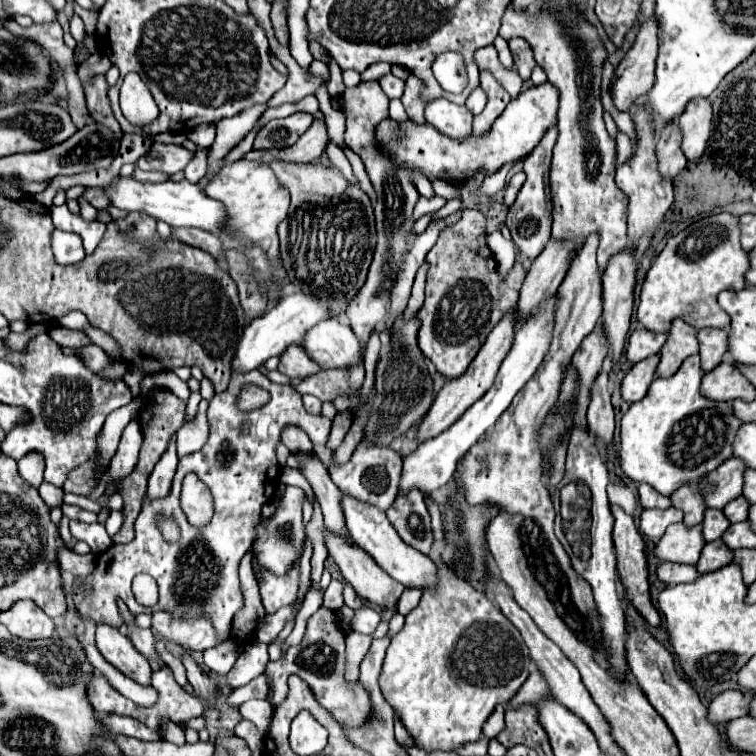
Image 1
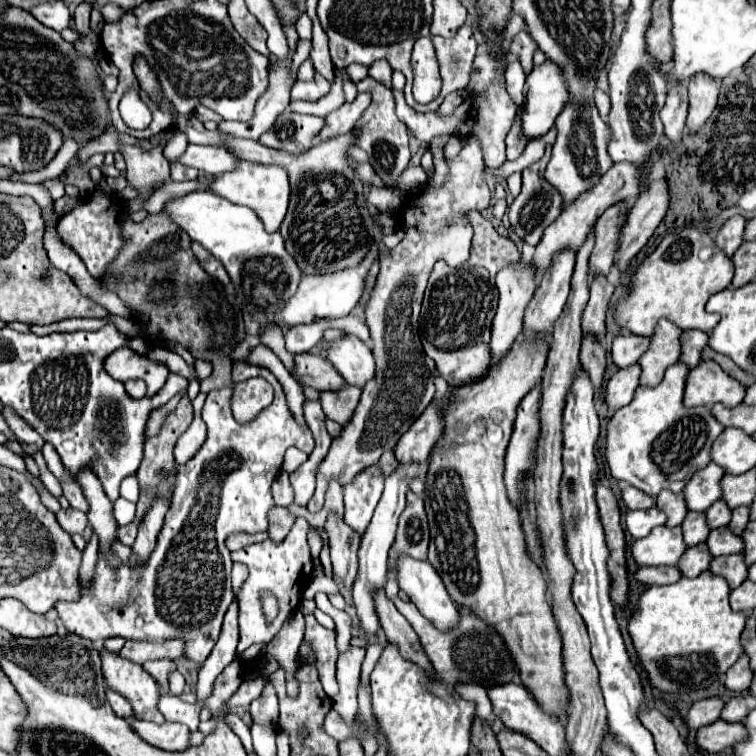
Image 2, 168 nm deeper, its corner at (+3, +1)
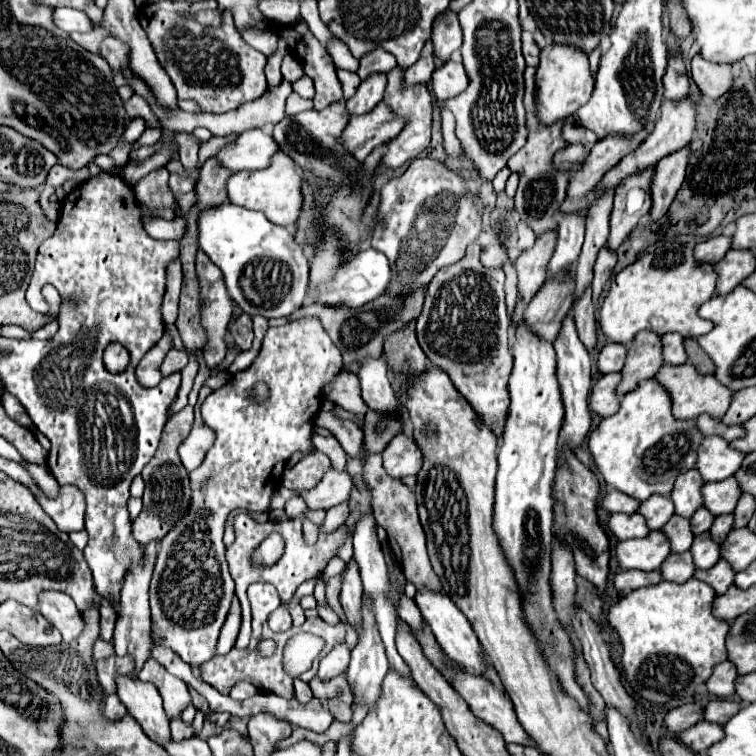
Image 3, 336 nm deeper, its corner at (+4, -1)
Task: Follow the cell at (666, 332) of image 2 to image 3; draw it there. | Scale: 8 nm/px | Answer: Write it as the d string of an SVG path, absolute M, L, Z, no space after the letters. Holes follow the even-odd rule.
M639 332L631 346L627 346L627 360L621 368L621 382L617 394L623 396L637 386L637 382L653 378L653 374L663 366L661 358L661 338L655 332Z

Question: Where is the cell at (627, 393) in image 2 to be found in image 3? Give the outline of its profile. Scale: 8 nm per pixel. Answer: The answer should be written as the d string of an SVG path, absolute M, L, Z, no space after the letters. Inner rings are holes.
M605 374L597 380L597 384L591 388L589 396L589 408L591 412L599 414L601 418L613 416L619 406L619 396L615 394L615 386L621 380L621 374Z

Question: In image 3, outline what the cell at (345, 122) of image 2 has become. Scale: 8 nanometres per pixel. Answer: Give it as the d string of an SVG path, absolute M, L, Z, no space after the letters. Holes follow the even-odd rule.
M371 74L365 78L357 90L357 94L347 102L349 114L365 114L373 110L381 100L387 86L387 74Z

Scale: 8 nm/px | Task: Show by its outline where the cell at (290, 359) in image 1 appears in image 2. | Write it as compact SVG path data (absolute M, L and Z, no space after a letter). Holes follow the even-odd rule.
M310 352L294 356L292 376L314 390L334 390L344 384L342 376L338 376L322 356Z

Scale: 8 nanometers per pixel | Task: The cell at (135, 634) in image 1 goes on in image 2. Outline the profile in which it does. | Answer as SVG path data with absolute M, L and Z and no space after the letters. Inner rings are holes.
M162 658L162 660L146 660L146 664L142 664L142 666L144 666L144 670L150 676L154 676L156 682L160 682L164 686L168 684L168 672L172 672L176 668L176 664L172 660L168 660L168 658Z

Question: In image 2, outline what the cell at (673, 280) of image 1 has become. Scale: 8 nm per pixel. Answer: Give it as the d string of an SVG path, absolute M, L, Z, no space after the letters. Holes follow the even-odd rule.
M684 228L678 234L666 234L660 242L660 246L636 268L632 276L632 288L624 296L624 300L616 306L616 320L622 328L630 330L632 334L640 336L652 336L656 330L656 324L660 318L668 318L670 322L678 324L682 330L704 330L712 332L714 326L718 324L720 316L718 314L708 314L706 312L706 302L712 294L726 290L732 284L734 278L734 262L720 250L714 242L714 238L708 234L704 228Z

